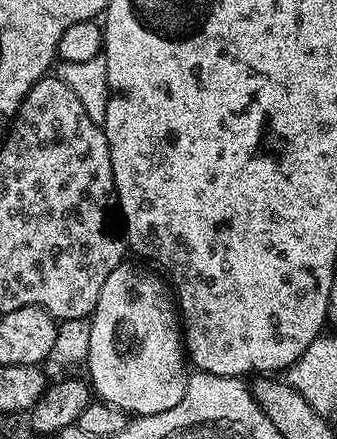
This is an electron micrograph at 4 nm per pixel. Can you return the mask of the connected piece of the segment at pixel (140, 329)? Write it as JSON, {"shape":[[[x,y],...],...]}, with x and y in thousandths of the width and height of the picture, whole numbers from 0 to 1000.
{"shape":[[[368,592],[356,597],[347,610],[335,610],[335,620],[323,620],[323,629],[312,638],[312,649],[300,654],[300,674],[288,674],[282,711],[264,727],[270,738],[270,754],[264,756],[264,820],[258,822],[252,845],[255,859],[264,863],[264,877],[285,909],[312,913],[329,925],[344,925],[347,932],[365,936],[380,948],[475,943],[478,938],[501,938],[501,929],[525,929],[525,920],[537,920],[537,911],[549,902],[549,884],[555,882],[561,859],[561,825],[549,813],[549,772],[537,749],[537,718],[525,704],[522,681],[513,677],[499,645],[469,622],[463,622],[466,626],[445,624],[433,615],[439,608],[433,604],[424,606],[398,606],[386,592]]]}

